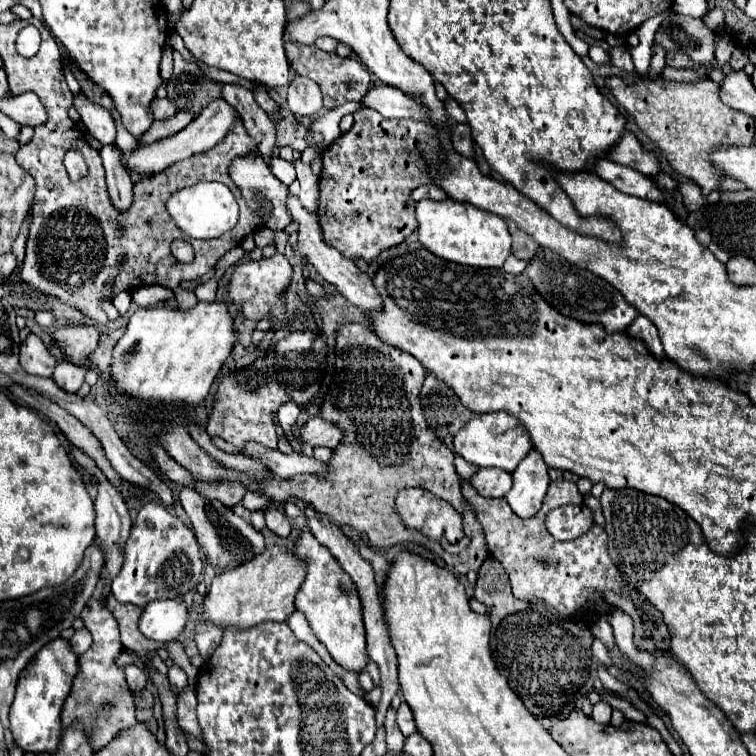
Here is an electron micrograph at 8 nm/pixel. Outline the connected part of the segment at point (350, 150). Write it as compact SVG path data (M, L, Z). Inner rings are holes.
M358 109L354 113L352 129L342 133L322 153L318 219L326 245L334 247L350 261L364 259L368 263L372 263L382 251L400 245L418 227L414 215L416 203L410 199L410 193L422 183L432 181L430 169L442 169L446 165L444 157L446 153L442 141L438 139L438 131L432 125L412 119L384 119L372 109Z

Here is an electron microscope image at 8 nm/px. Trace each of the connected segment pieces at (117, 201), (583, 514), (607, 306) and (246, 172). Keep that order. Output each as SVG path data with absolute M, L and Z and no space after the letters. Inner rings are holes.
M104 145L100 155L106 169L106 187L108 187L110 203L118 213L124 213L132 205L134 193L132 193L130 173L122 165L122 153L114 145Z
M586 503L562 505L558 509L552 509L552 513L546 515L546 527L550 535L559 541L573 540L584 535L594 521L594 513ZM552 513L556 513L554 519Z
M542 247L536 253L536 257L528 261L526 275L534 283L536 291L544 297L544 301L550 303L558 313L562 313L564 317L576 319L580 323L598 323L604 327L606 333L626 331L630 321L638 317L636 309L632 309L632 305L626 303L622 293L616 291L610 283L606 283L604 279L596 277L586 269L580 269L568 263L548 247Z
M252 153L248 157L238 157L232 165L230 165L230 177L232 181L240 187L248 207L254 211L254 213L260 213L260 217L264 217L266 221L266 227L278 231L278 229L284 229L288 227L288 223L292 223L292 217L286 209L286 201L288 201L288 187L278 181L272 171L264 165L262 157L258 153Z

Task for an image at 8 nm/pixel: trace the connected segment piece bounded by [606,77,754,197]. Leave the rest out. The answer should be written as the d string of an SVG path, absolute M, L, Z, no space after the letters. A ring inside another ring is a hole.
M610 77L606 81L606 85L614 93L618 103L624 105L624 109L636 119L636 125L652 141L656 141L656 145L660 147L660 151L664 153L664 157L668 159L672 169L690 177L692 181L696 181L700 185L704 197L708 197L712 191L718 191L720 179L724 177L724 173L712 165L712 159L710 159L712 151L716 151L720 147L728 147L728 145L752 145L754 143L754 121L752 121L752 117L724 105L718 97L720 85L712 79L702 79L698 83L676 83L676 81L664 81L664 79L650 81L646 77L638 77L636 81L632 77Z

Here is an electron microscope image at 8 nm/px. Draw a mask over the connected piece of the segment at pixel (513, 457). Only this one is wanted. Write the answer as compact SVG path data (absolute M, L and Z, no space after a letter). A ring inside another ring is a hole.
M506 411L472 417L460 431L456 431L452 441L454 441L454 453L464 457L468 463L474 463L478 467L498 467L508 473L512 473L516 465L532 449L532 441L526 427L520 425L520 421Z

